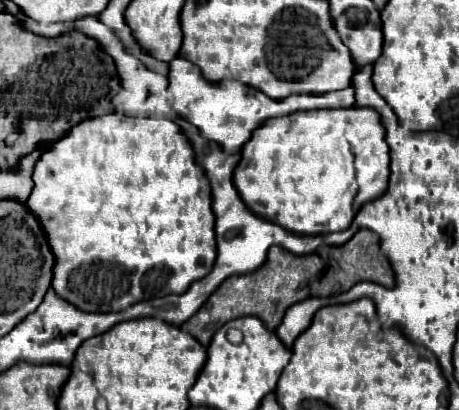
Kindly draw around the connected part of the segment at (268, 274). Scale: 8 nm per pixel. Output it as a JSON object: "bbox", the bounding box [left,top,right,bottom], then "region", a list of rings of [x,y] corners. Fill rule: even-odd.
{"bbox":[182,246,318,346],"region":[[[272,246],[268,250],[268,258],[264,266],[260,266],[256,272],[244,274],[244,276],[230,276],[222,282],[222,286],[206,300],[206,304],[188,320],[182,324],[184,330],[188,330],[192,336],[196,336],[204,346],[210,344],[212,336],[218,330],[218,324],[224,326],[232,318],[240,316],[258,316],[260,320],[266,322],[270,330],[276,330],[278,324],[282,322],[286,310],[310,296],[310,276],[314,276],[316,266],[318,266],[316,254],[306,254],[306,256],[296,256],[280,246]],[[208,326],[210,326],[210,336],[208,336]]]}

